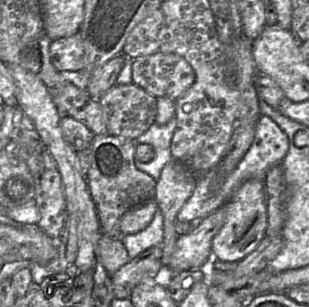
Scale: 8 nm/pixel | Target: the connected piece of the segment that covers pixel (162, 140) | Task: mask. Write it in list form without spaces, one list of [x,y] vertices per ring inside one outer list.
[[[175,116],[166,124],[153,123],[150,128],[136,140],[137,144],[149,144],[155,151],[155,157],[149,163],[138,162],[135,164],[139,171],[150,175],[158,181],[163,167],[173,159],[170,146],[176,129]]]

